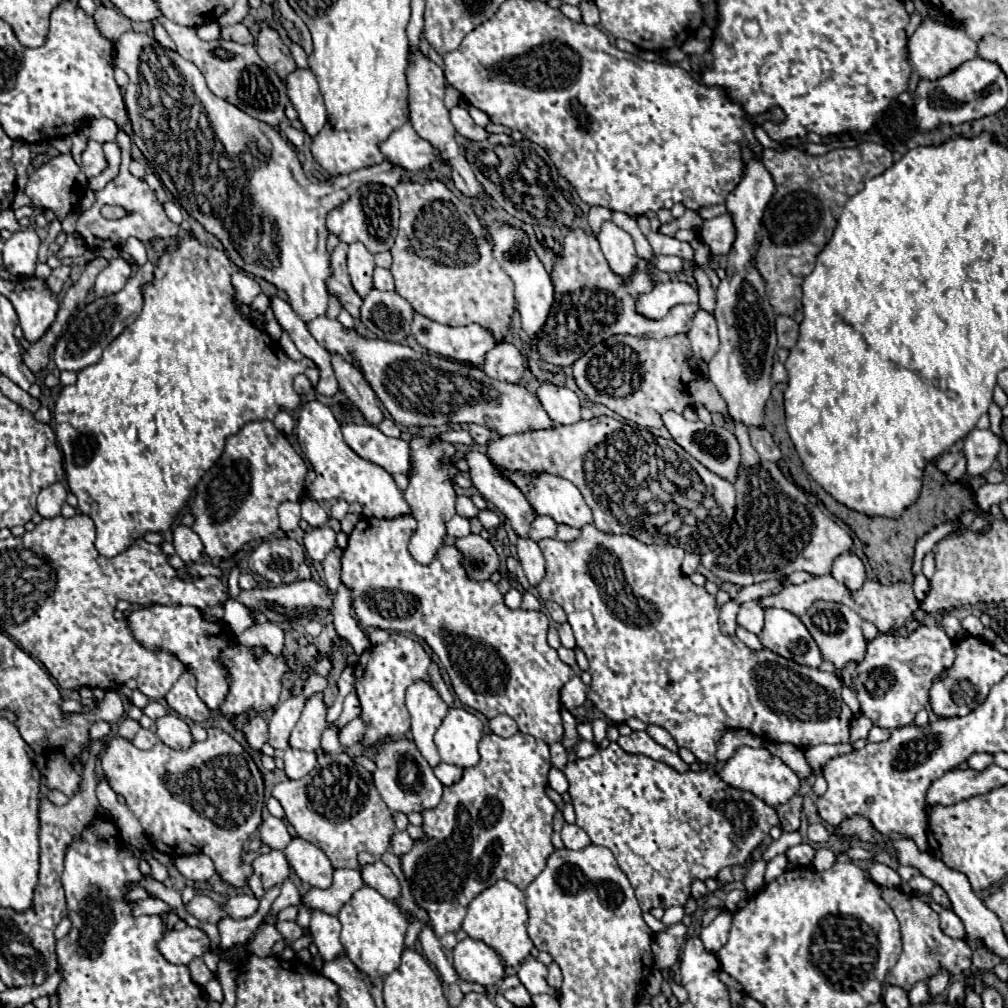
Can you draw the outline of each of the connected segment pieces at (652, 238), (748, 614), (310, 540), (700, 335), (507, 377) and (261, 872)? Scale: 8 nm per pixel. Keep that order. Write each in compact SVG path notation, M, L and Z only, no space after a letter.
M648 233L646 239L650 241L652 249L656 255L678 255L682 259L692 259L694 257L694 251L688 243L682 243L678 241L676 237L668 237L668 235L662 235L662 233Z
M756 601L742 603L738 609L738 615L736 615L736 623L740 627L744 627L746 631L758 635L764 625L764 609Z
M316 527L304 533L304 547L312 561L324 561L326 553L336 547L336 533L330 527Z
M698 309L692 321L692 327L688 331L688 339L692 343L692 351L696 353L696 357L708 363L720 345L714 315L704 309Z
M504 341L498 343L492 351L488 351L482 369L488 377L508 383L518 383L524 373L524 359L512 343Z
M270 851L254 859L254 873L262 879L264 889L282 885L290 877L290 865L282 851Z

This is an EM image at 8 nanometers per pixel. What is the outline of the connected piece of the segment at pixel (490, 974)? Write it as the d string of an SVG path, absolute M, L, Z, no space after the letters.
M470 937L458 941L452 949L454 969L458 977L466 983L478 983L482 987L492 987L504 977L504 963L498 953L482 941Z

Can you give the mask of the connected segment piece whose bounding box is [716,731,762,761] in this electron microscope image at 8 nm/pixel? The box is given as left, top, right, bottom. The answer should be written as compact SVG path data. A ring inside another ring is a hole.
M724 731L724 735L720 737L720 747L716 749L716 759L728 761L740 745L760 747L762 739L758 735L752 735L750 731Z

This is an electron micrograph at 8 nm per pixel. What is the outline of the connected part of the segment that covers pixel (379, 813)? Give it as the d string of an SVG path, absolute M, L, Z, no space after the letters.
M322 749L316 753L316 767L324 767L324 779L310 773L298 781L278 783L272 795L284 807L286 819L294 827L296 835L320 847L328 855L334 869L360 869L360 863L356 859L360 851L368 851L374 857L380 857L390 847L390 837L396 831L392 811L376 791L372 773L354 763L352 757L346 753L330 757L324 755Z

